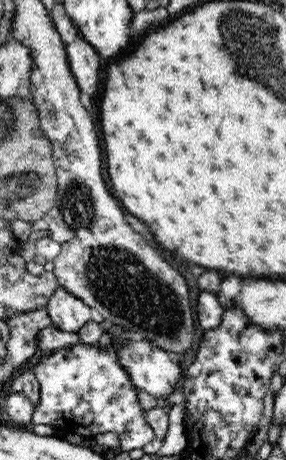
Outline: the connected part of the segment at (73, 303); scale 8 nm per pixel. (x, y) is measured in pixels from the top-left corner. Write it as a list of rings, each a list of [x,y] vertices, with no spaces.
[[[62,286],[52,293],[46,309],[52,325],[64,332],[79,332],[92,318],[92,308]]]

